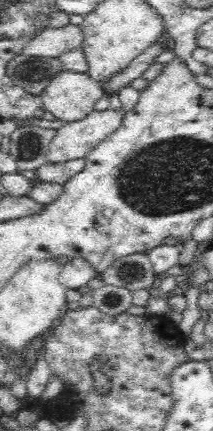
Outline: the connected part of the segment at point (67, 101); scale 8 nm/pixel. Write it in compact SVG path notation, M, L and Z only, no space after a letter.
M64 70L54 76L40 98L46 111L70 123L83 120L94 111L94 104L105 93L87 73Z

